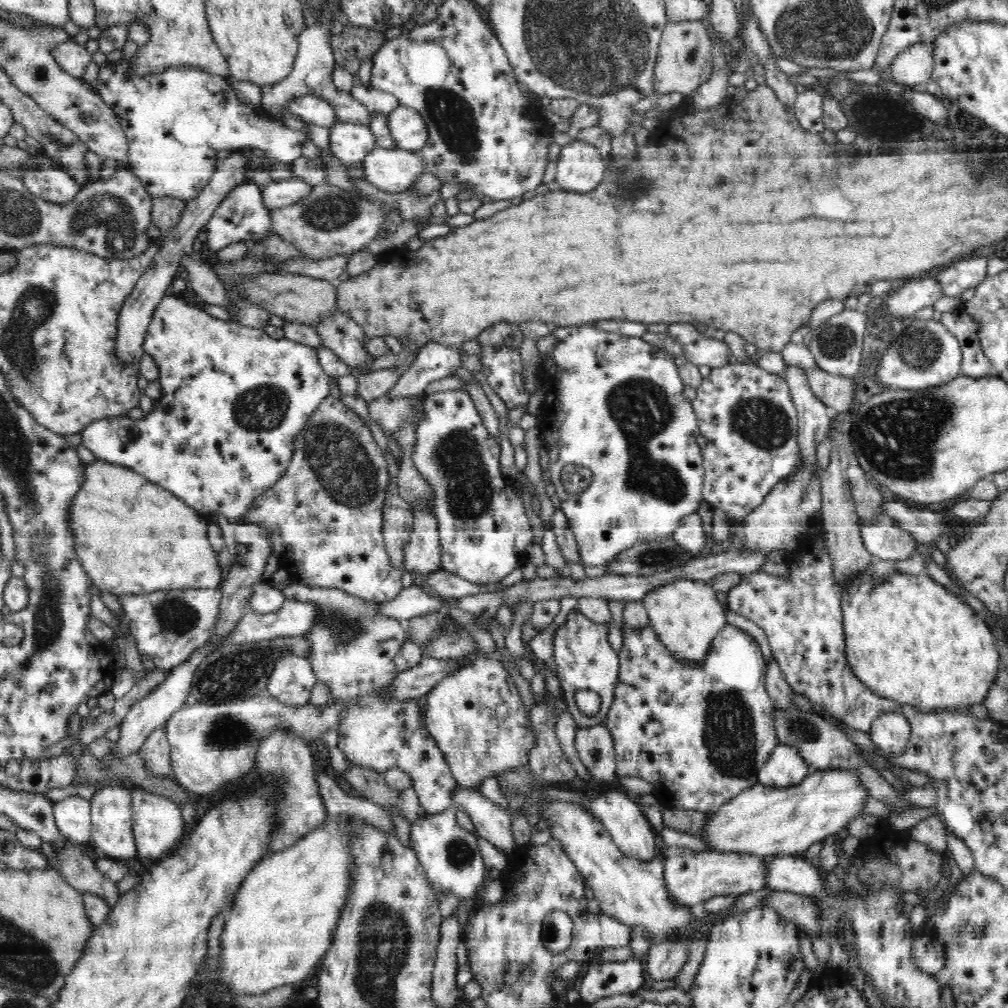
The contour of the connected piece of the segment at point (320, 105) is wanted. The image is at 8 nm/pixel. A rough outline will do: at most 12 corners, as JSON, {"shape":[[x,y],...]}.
{"shape":[[306,94],[288,105],[300,119],[316,126],[337,122],[335,109],[319,96]]}

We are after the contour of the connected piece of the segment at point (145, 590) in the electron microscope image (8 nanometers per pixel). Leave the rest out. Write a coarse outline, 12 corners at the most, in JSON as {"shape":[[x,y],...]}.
{"shape":[[96,459],[76,557],[117,597],[219,589],[208,520]]}

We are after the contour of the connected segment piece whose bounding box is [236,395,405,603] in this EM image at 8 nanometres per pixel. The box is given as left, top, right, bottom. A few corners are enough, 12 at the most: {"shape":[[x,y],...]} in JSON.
{"shape":[[328,395],[240,525],[290,580],[390,602],[388,464]]}

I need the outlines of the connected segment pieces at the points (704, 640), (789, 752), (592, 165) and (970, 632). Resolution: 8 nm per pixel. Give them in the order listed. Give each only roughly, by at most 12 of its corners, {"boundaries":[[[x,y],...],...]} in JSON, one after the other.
{"boundaries":[[[683,578],[642,600],[671,658],[702,665],[727,625],[708,582]],[[779,743],[758,770],[769,788],[800,784],[812,771],[793,746]],[[592,143],[561,146],[555,177],[561,189],[593,191],[606,162]],[[927,573],[840,589],[847,663],[878,696],[968,712],[991,628]]]}

